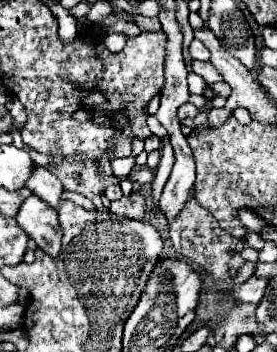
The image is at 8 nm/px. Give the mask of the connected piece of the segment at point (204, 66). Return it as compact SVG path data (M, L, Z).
M192 61L192 71L200 75L206 83L216 83L220 81L220 73L212 67L210 61Z

